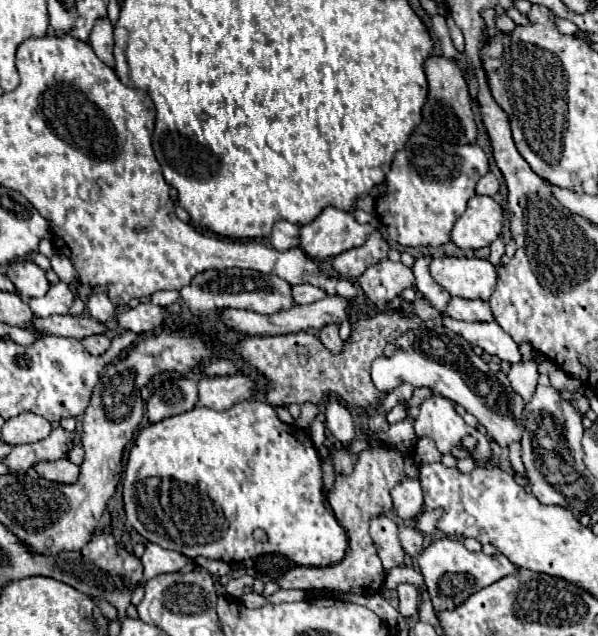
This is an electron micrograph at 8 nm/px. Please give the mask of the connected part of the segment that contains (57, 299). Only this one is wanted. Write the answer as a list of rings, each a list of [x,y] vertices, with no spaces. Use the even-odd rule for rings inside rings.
[[[76,279],[74,285],[68,285],[64,281],[58,281],[56,285],[50,287],[50,291],[44,297],[30,299],[30,309],[34,313],[38,313],[38,317],[50,317],[54,313],[68,315],[72,303],[76,299],[76,291],[80,291],[78,279]]]

